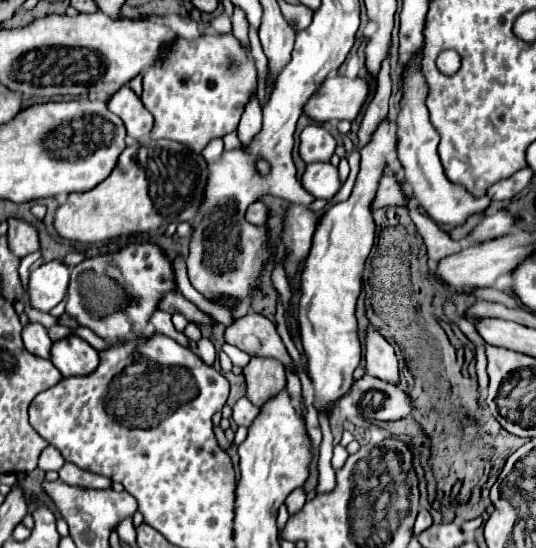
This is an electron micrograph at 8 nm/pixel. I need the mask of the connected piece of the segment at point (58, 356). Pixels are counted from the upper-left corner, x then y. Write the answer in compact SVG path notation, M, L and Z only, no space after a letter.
M67 336L53 342L51 362L65 378L91 374L99 366L99 352L83 338Z

